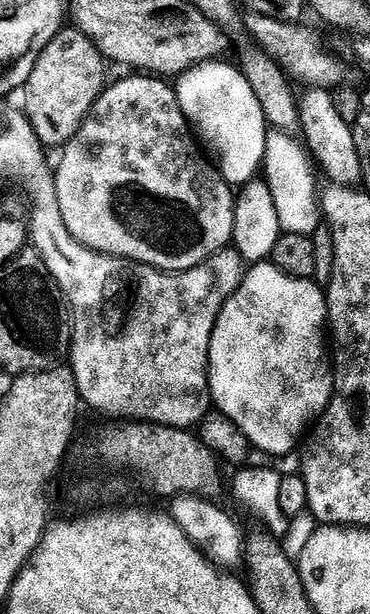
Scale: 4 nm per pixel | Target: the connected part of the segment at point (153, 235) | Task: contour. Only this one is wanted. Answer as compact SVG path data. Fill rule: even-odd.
M128 74L117 84L109 83L61 152L64 153L60 156L60 165L57 163L54 168L58 210L62 210L62 222L66 222L66 230L70 230L75 240L88 238L84 236L101 236L100 241L95 241L96 251L147 264L161 272L190 270L233 243L237 201L233 185L224 181L215 163L202 151L182 114L176 89L167 79L151 74ZM166 198L180 204L168 204L170 208L188 210L174 216L186 220L186 226L180 224L178 232L172 236L170 252L168 240L164 240Z

